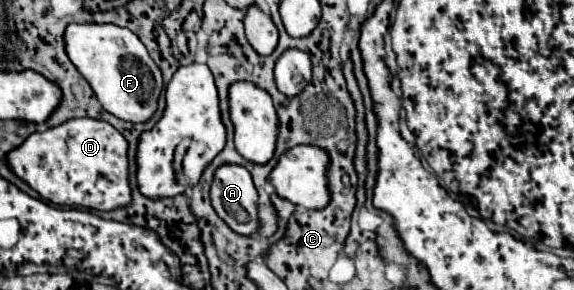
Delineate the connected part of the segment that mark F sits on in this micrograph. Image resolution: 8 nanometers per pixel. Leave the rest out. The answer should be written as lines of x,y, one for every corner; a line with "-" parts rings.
70,23
64,31
64,47
74,67
90,83
104,111
132,123
144,123
152,117
152,113
158,107
158,97
162,91
162,75
156,63
150,59
142,41
130,29
118,27
114,23

